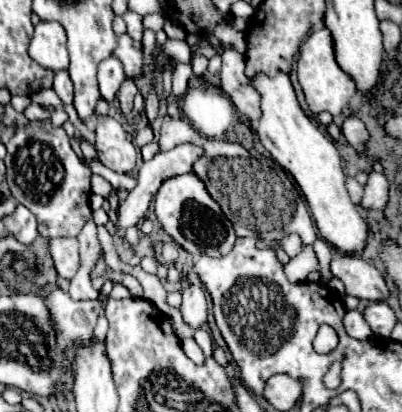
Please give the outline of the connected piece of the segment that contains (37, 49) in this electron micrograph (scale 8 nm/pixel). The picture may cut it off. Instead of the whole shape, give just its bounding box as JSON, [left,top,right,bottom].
[30,22,68,72]

